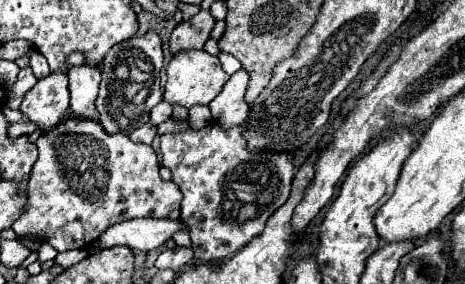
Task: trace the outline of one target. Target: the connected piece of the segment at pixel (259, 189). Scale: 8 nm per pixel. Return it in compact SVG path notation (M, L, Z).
M210 123L200 131L166 133L160 137L160 149L162 149L162 165L172 171L172 181L180 187L184 195L180 205L180 219L190 227L194 257L204 263L228 259L238 249L248 245L256 235L264 231L268 217L278 207L282 207L290 197L290 187L294 179L294 165L290 155L288 153L252 155L246 149L242 127L232 127L224 131L216 123Z

